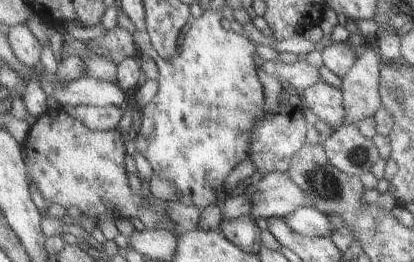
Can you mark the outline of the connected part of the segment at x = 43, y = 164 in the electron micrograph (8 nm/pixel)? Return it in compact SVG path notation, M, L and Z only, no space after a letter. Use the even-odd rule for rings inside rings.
M60 108L48 109L30 126L24 149L27 151L28 177L35 182L36 192L47 204L57 203L68 209L75 206L85 218L139 218L147 229L167 229L175 233L172 220L166 215L167 205L151 194L141 198L133 194L125 169L125 142L131 133L121 133L117 127L104 131L88 129ZM153 199L153 200L151 200Z

